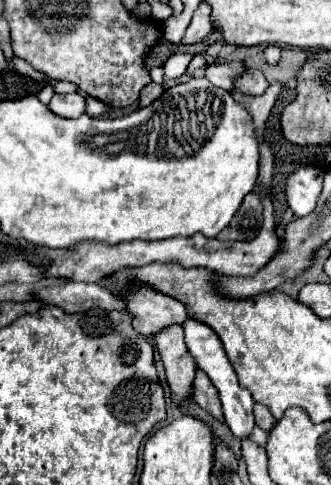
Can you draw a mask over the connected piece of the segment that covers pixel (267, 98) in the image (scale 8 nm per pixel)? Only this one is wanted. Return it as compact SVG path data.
M272 82L262 96L246 96L246 94L236 92L236 90L230 90L230 94L234 96L234 100L238 104L242 104L248 110L248 114L252 116L256 140L262 140L262 136L264 136L264 132L267 129L266 123L268 114L270 114L270 108L274 106L274 102L276 102L278 94L282 92L282 88L284 88L282 82Z

